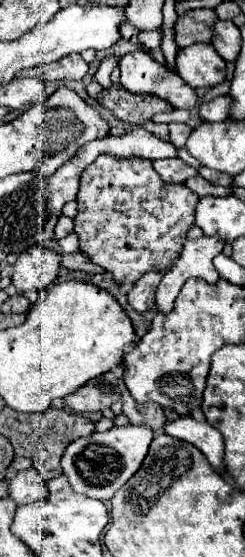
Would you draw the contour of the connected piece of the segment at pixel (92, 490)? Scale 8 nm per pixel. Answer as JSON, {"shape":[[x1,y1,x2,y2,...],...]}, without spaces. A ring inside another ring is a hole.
{"shape":[[114,426,108,432,94,432,70,442,62,454,62,468,78,494,108,502,114,492,120,490,140,468,150,442,152,430,148,430,148,426]]}

